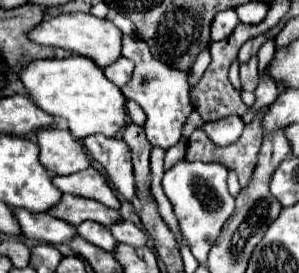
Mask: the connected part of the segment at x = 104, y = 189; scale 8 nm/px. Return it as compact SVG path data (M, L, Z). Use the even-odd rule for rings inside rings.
M86 168L82 172L70 174L70 176L54 176L52 184L62 192L62 194L74 194L90 200L98 200L100 204L108 208L120 208L118 198L114 196L112 188L106 184L104 176L96 168Z

